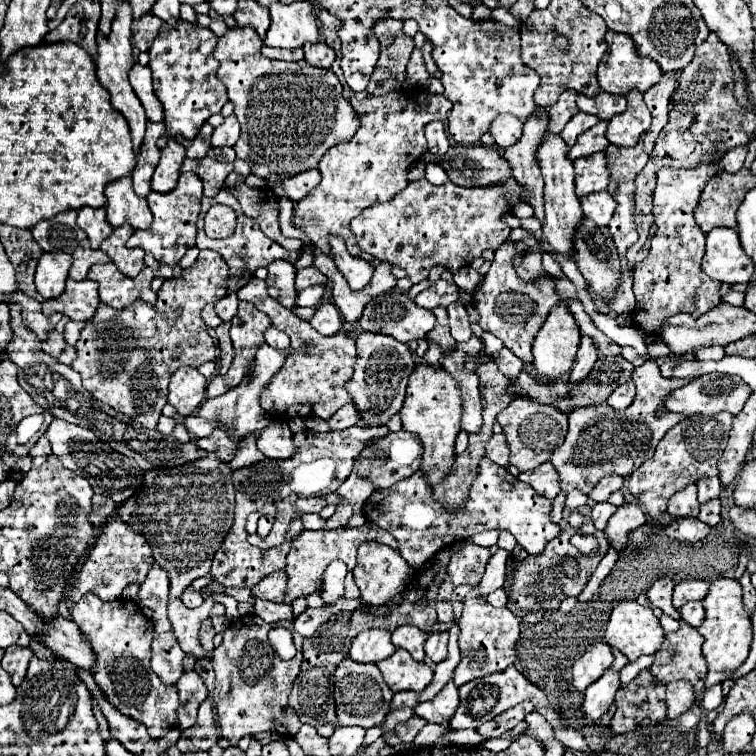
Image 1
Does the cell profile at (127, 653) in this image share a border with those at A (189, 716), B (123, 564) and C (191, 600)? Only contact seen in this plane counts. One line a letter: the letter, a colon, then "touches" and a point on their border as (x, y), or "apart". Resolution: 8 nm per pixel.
A: touches (179, 704)
B: touches (97, 596)
C: apart

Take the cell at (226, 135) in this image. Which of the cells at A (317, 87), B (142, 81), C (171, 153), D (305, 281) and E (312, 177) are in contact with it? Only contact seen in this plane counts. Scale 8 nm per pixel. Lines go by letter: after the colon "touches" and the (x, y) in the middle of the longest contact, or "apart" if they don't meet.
A: touches (240, 128)
B: apart
C: apart
D: apart
E: apart

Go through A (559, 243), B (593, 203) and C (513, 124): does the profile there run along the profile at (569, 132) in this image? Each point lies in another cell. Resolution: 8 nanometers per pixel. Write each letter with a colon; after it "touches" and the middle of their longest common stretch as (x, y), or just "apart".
A: touches (564, 141)
B: apart
C: apart

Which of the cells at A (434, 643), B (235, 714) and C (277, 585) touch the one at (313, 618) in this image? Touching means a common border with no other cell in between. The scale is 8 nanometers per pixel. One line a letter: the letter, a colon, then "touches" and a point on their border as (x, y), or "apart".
A: apart
B: touches (298, 632)
C: apart

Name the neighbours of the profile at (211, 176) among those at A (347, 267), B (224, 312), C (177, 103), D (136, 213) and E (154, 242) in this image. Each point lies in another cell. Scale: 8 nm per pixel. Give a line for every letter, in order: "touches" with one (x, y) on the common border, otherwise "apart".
A: apart
B: apart
C: apart
D: apart
E: touches (197, 176)

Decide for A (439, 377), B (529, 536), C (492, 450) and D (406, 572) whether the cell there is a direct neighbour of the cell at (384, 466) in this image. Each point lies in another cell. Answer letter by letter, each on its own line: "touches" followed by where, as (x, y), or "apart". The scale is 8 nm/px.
A: touches (420, 444)
B: touches (399, 480)
C: apart
D: apart

